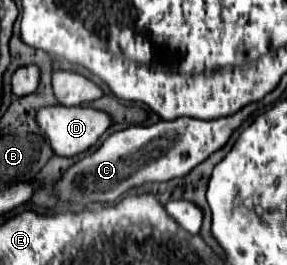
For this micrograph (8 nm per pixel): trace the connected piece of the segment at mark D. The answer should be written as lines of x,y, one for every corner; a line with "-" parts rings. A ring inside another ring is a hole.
55,104
55,106
45,106
45,108
37,110
35,122
37,122
41,134
49,140
55,154
59,154
59,156
75,156
75,154
85,152
87,148
91,148
99,140
99,136
109,128
111,118
105,112
89,108
89,106
87,108
83,108
83,106
67,108
67,106

